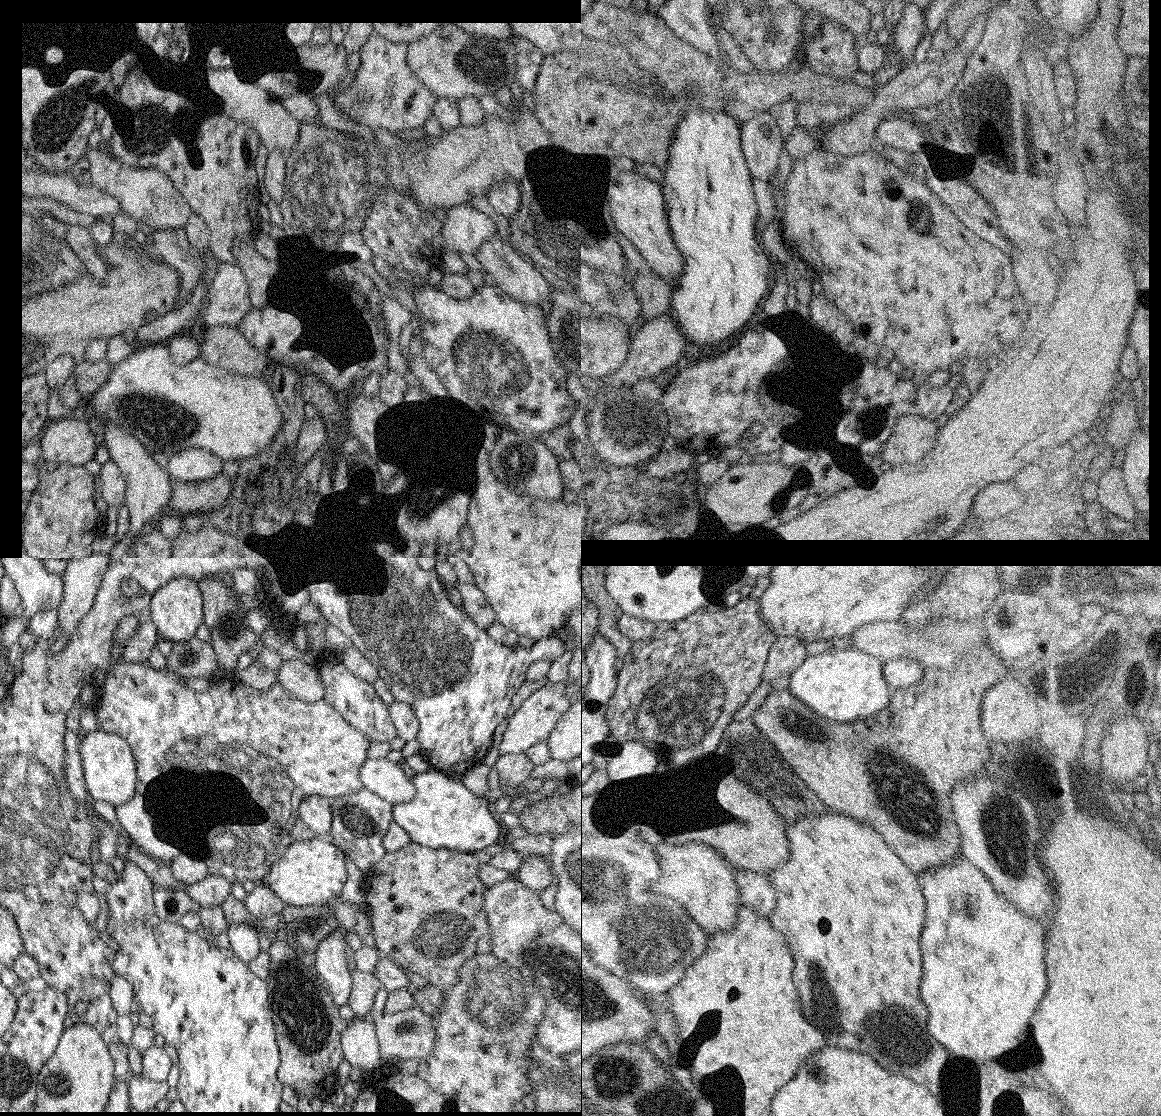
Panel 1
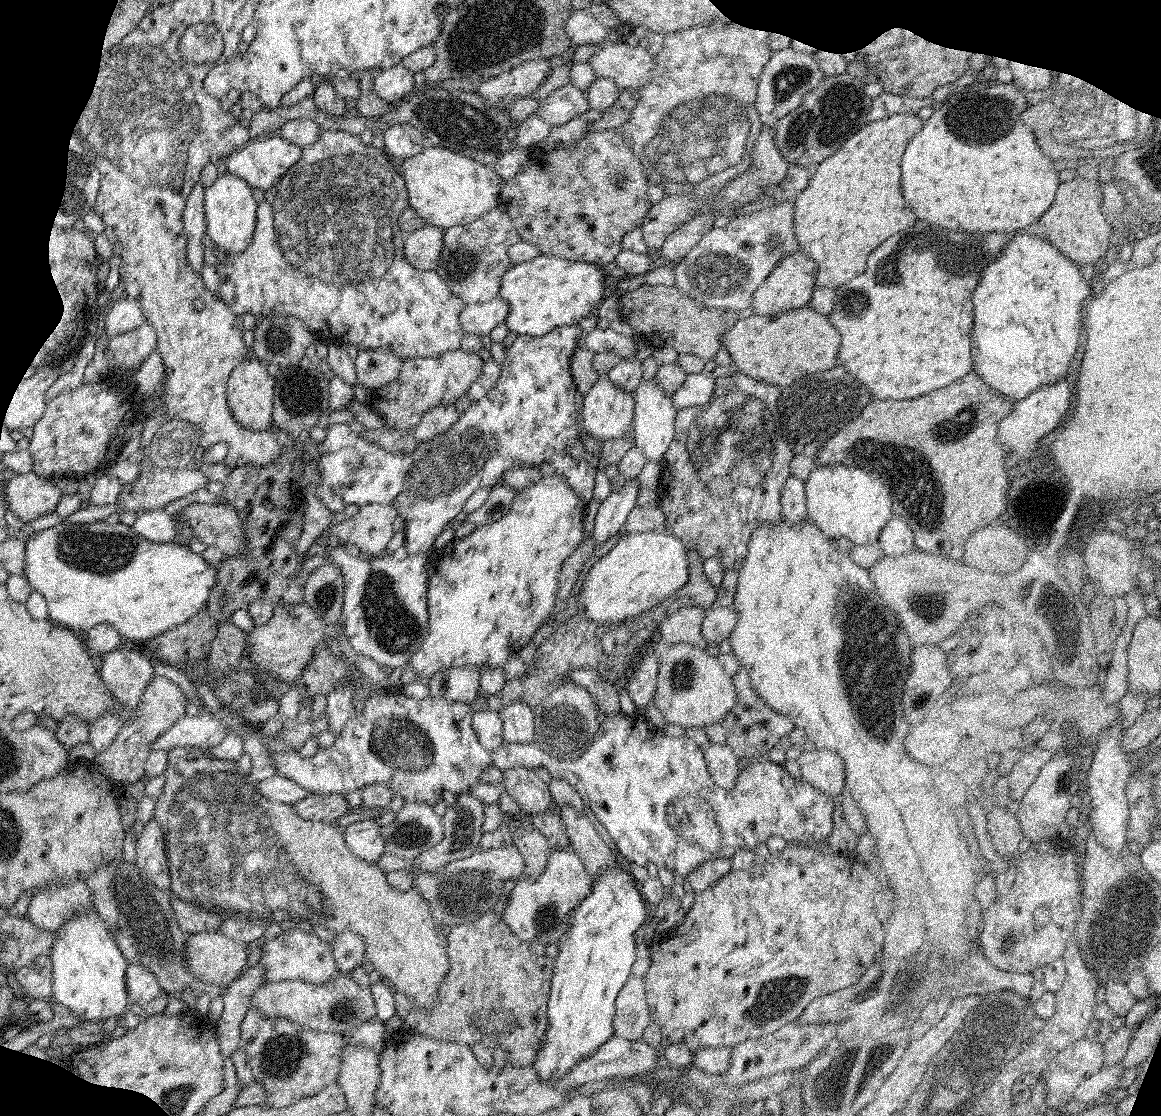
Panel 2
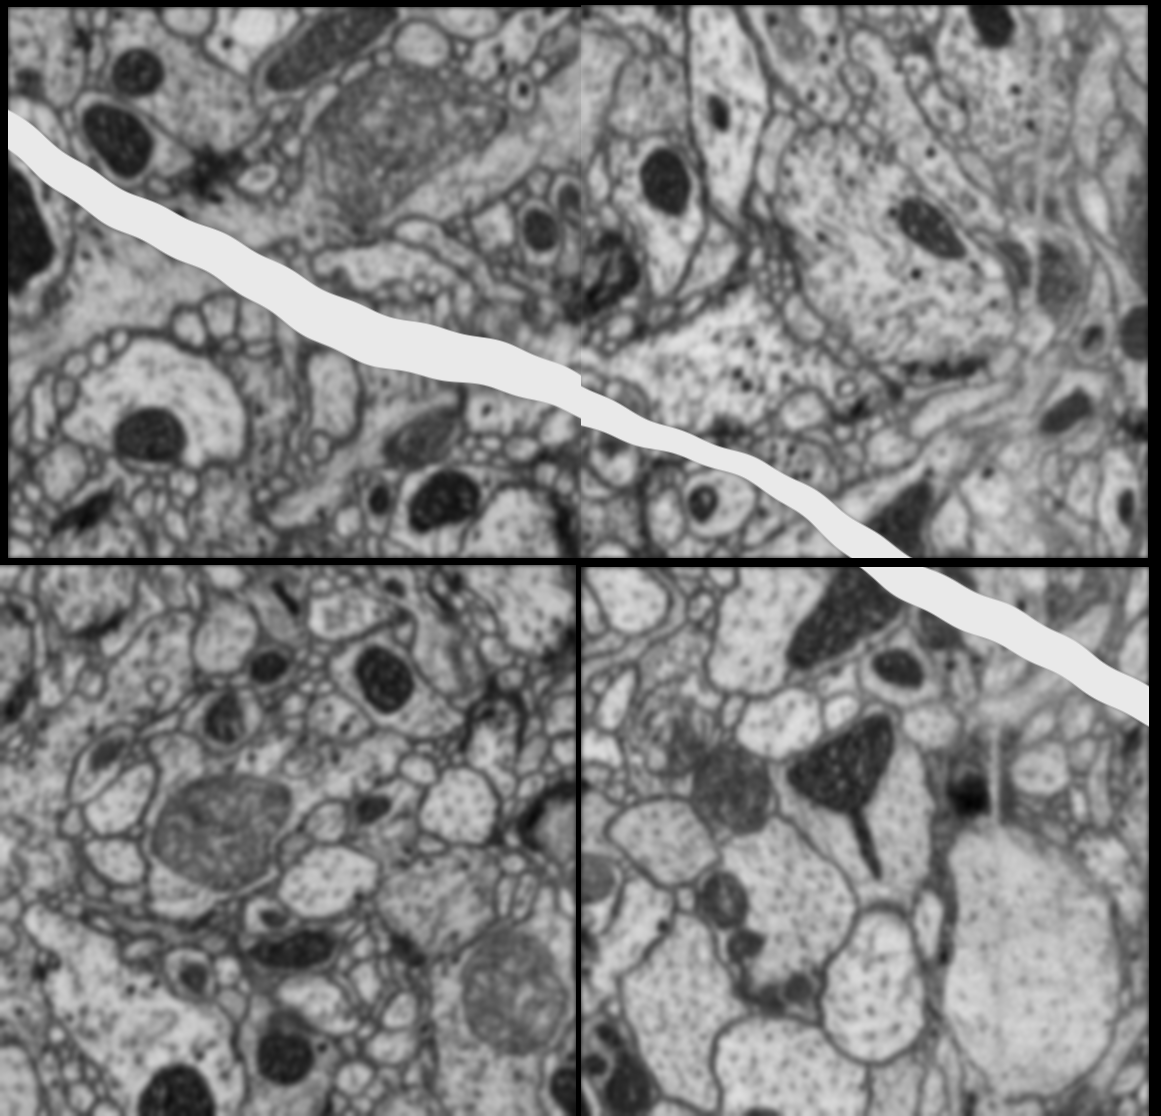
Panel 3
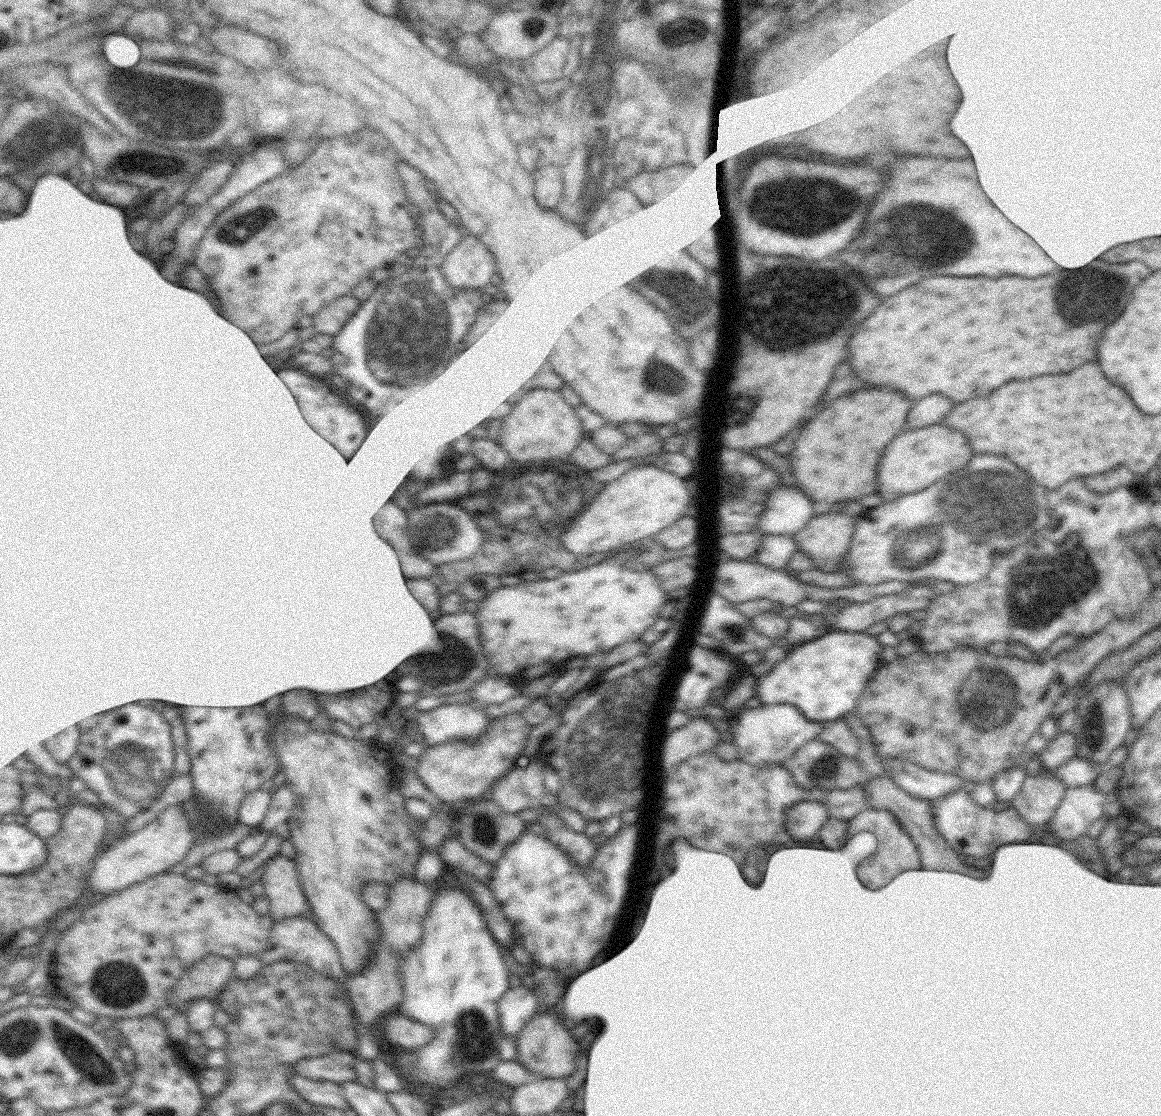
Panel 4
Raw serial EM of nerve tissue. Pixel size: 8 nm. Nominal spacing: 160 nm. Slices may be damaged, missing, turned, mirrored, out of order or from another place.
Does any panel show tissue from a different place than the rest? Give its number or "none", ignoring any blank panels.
none

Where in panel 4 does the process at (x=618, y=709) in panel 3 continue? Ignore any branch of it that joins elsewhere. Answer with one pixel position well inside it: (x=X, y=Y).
(x=743, y=582)

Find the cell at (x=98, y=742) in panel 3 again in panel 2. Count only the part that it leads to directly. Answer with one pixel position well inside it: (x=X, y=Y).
(x=194, y=219)

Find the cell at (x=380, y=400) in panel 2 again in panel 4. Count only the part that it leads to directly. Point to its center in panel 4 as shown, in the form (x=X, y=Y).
(x=699, y=736)

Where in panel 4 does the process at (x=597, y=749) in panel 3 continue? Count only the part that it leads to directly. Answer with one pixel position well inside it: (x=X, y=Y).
(x=787, y=515)

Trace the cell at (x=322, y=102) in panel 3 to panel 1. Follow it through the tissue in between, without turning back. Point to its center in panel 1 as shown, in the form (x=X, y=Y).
(x=275, y=177)

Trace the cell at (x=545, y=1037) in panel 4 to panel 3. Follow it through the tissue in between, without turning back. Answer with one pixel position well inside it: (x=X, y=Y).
(x=391, y=429)

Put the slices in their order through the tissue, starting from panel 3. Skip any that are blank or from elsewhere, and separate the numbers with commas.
3, 2, 1, 4

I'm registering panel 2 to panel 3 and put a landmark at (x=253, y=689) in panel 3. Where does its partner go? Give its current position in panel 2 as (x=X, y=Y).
(x=297, y=366)

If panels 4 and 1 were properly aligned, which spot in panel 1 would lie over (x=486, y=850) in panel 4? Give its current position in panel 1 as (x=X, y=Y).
(x=336, y=477)

